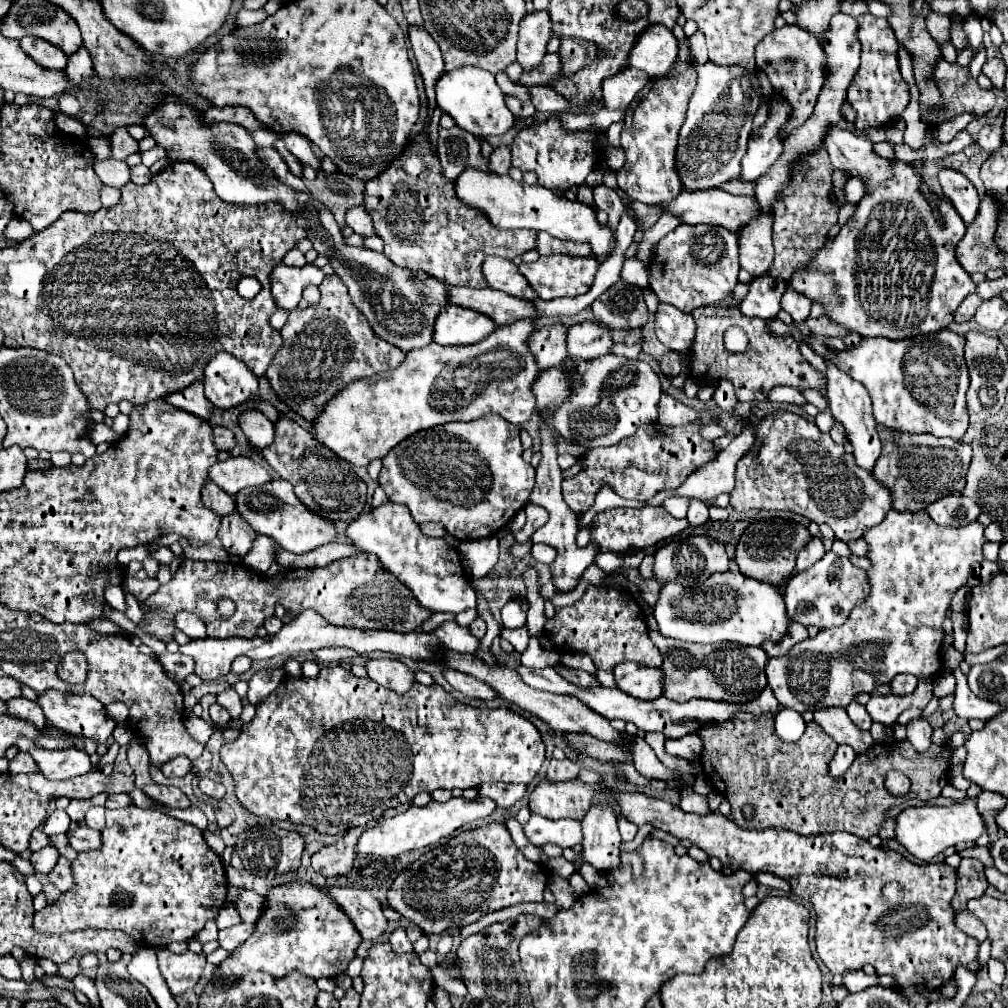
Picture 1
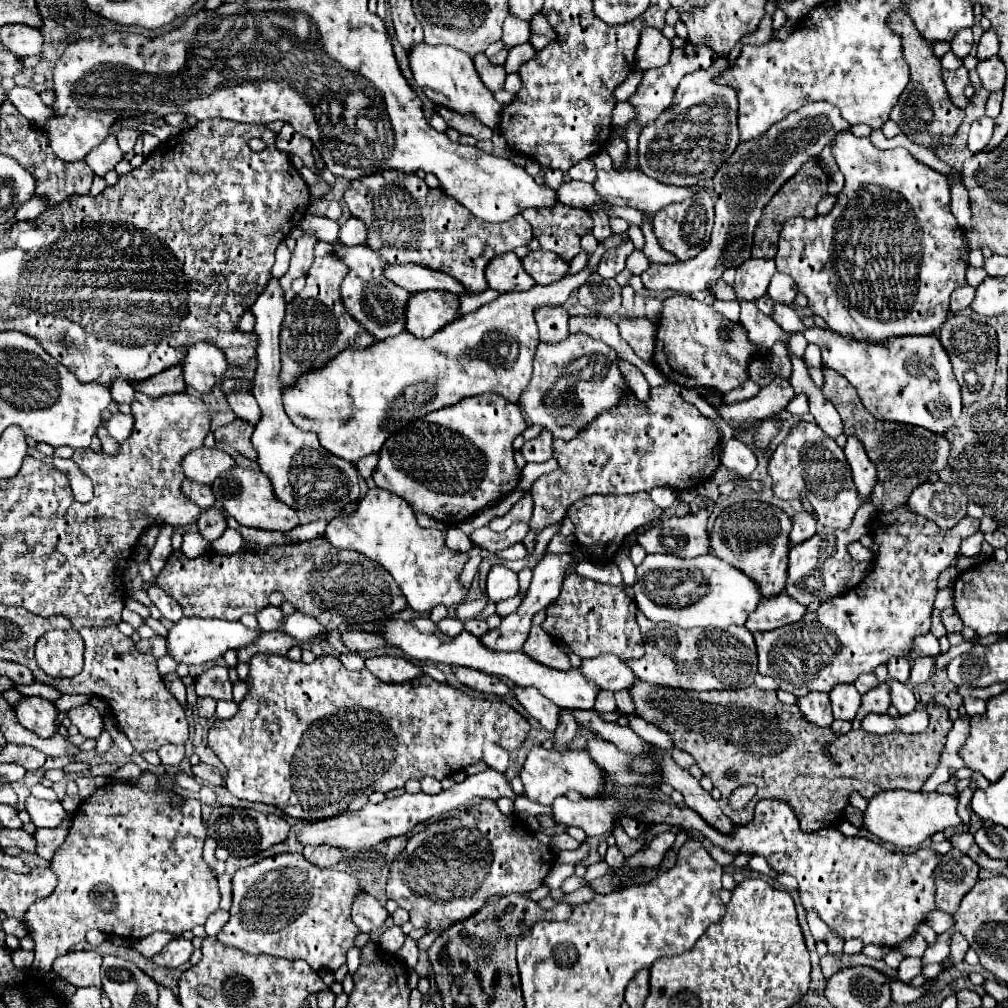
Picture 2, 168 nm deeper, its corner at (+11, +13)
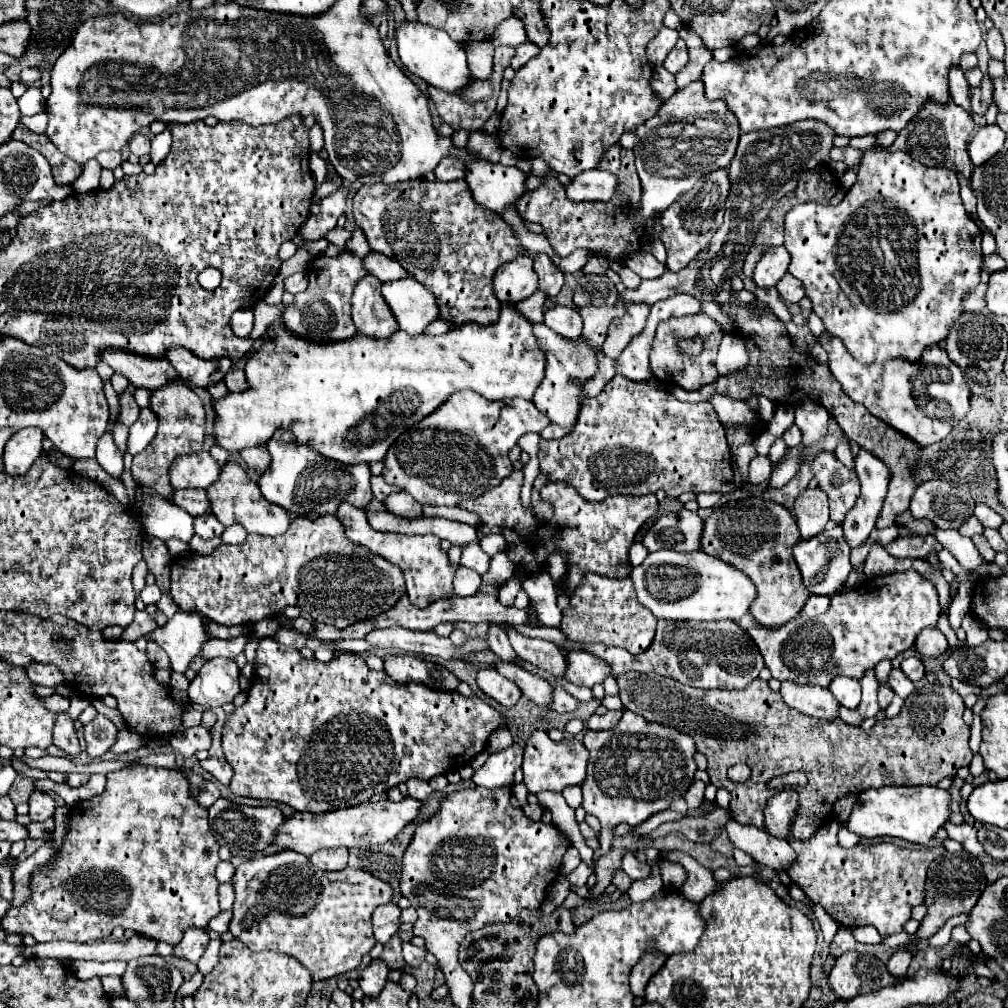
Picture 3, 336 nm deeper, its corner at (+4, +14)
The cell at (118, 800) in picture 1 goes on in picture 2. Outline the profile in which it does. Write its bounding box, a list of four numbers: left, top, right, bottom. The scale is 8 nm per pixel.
[74,775,96,801]

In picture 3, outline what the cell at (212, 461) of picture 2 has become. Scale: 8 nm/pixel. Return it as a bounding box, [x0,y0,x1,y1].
[169,450,221,488]

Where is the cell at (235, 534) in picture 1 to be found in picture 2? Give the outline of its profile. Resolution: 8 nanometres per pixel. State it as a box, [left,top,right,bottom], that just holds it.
[196,509,226,541]

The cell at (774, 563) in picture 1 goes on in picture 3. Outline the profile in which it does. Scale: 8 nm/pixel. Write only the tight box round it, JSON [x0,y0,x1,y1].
[701,496,809,628]

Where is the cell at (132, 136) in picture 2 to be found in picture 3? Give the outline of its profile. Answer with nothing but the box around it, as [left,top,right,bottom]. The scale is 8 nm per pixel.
[129,134,149,156]

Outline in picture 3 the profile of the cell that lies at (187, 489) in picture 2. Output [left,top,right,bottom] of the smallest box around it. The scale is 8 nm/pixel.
[173,488,209,516]

